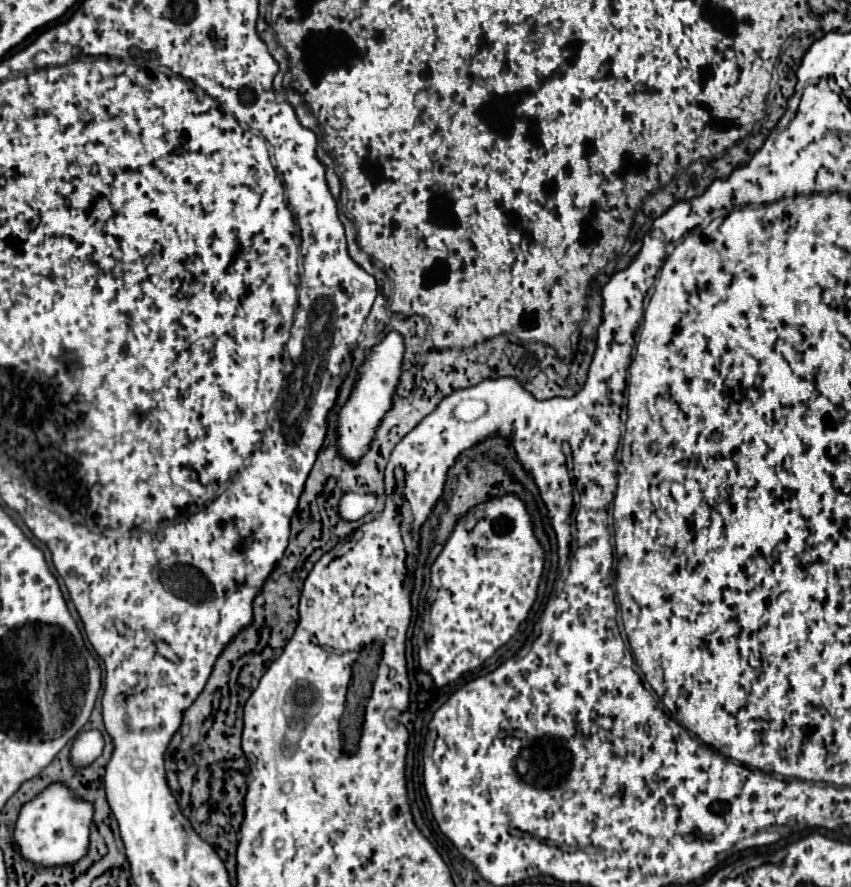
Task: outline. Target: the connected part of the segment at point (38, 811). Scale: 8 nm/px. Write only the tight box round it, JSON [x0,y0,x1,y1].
[16,783,92,867]

